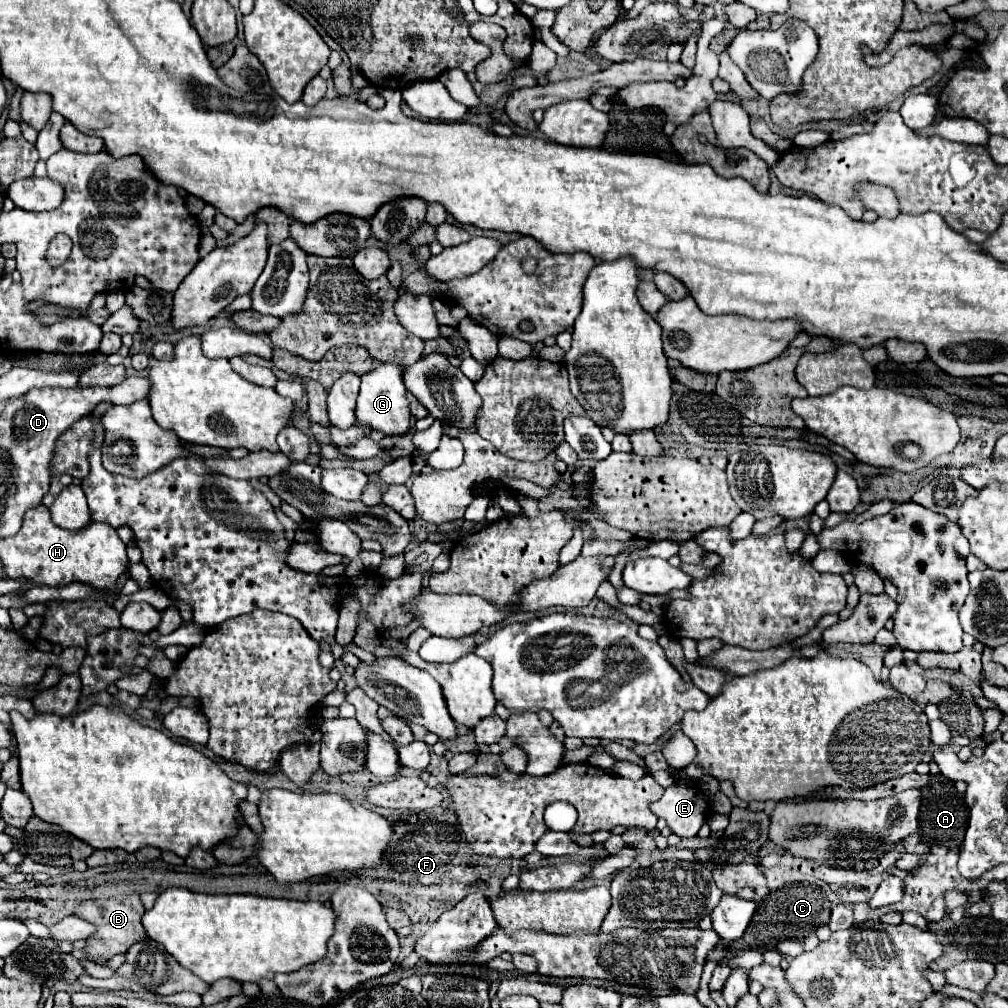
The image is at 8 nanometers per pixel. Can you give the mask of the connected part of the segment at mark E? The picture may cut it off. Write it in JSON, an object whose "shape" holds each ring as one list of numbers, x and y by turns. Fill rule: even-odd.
{"shape":[[674,784,664,790,664,796,658,802,652,802,650,810,658,818,664,818,674,834,690,838,698,834,706,820,708,798,692,786]]}

